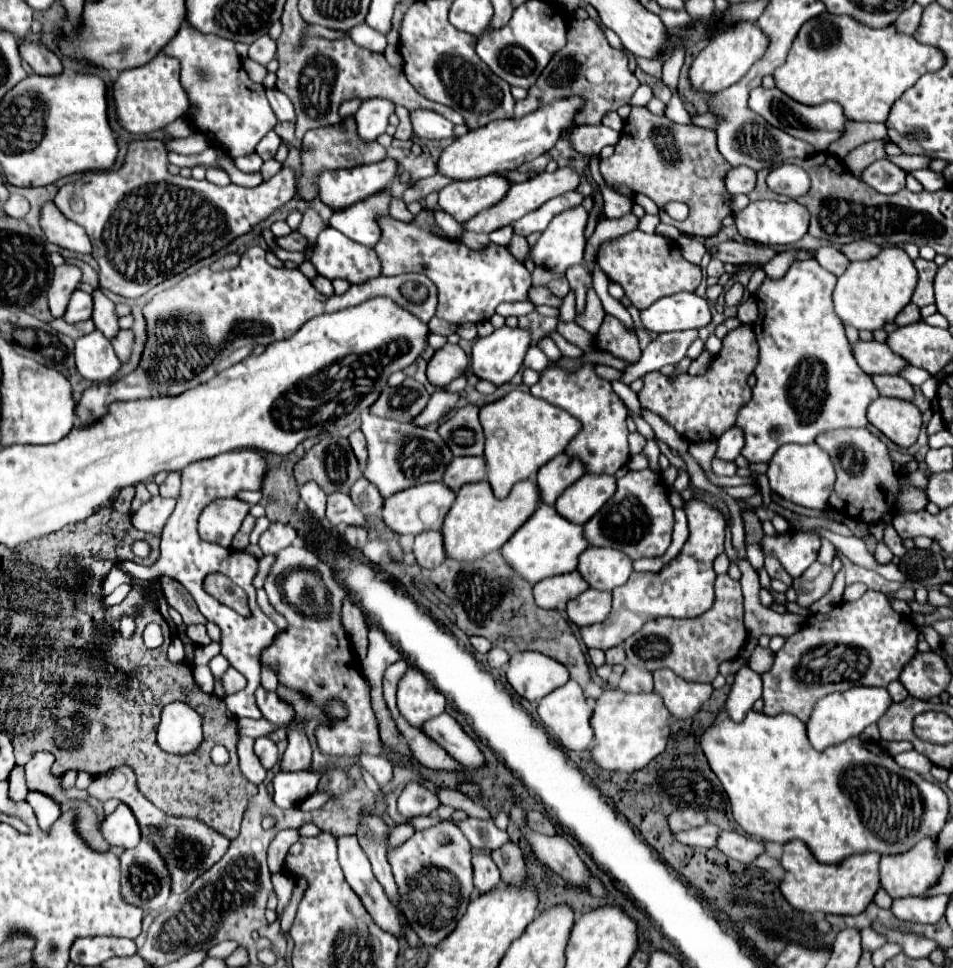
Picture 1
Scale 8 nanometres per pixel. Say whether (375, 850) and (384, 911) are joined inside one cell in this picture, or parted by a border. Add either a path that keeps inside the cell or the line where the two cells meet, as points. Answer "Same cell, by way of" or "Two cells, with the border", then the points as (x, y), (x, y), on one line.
Two cells, with the border (357, 835), (360, 847), (364, 850), (368, 861), (371, 863), (373, 874), (376, 876), (378, 883), (384, 888), (392, 905), (396, 908)

